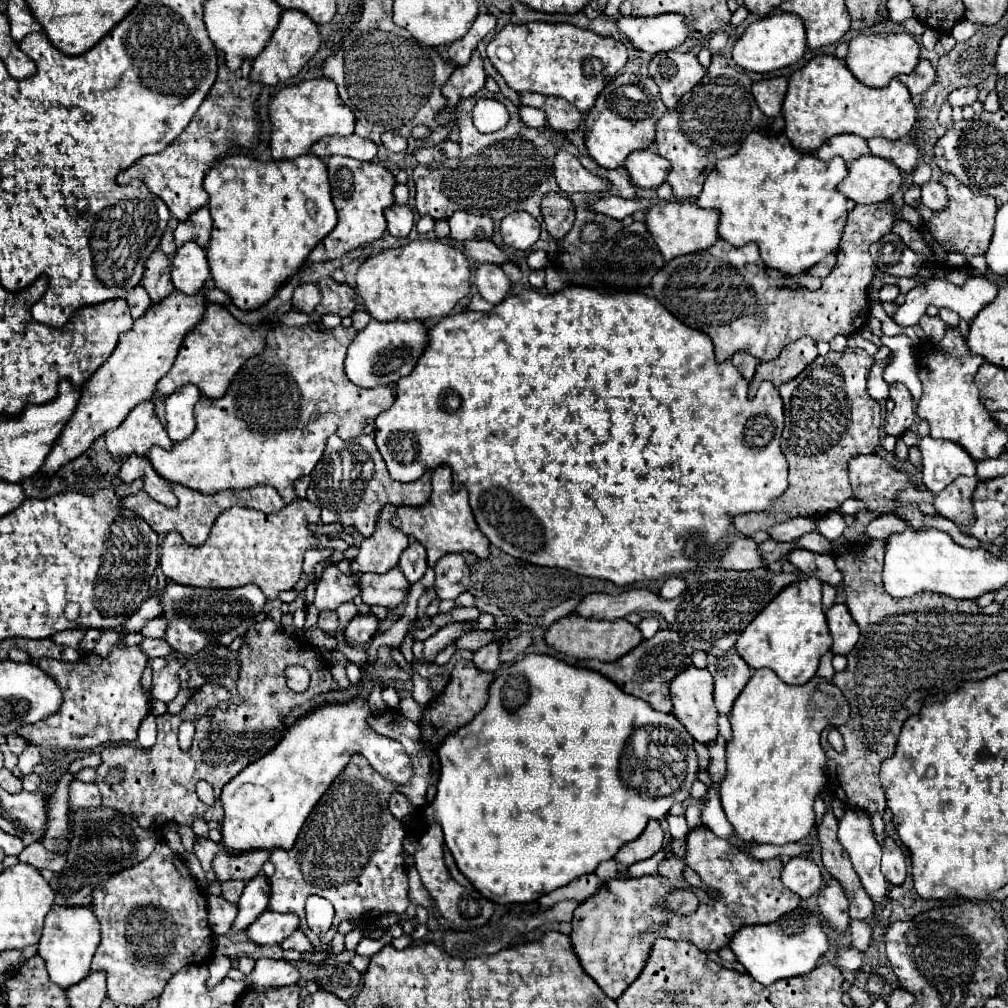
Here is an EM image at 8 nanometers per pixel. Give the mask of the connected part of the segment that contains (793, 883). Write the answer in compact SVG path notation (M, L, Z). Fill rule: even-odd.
M791 858L783 872L781 872L783 884L801 896L801 900L811 898L821 888L821 872L819 866L809 858Z

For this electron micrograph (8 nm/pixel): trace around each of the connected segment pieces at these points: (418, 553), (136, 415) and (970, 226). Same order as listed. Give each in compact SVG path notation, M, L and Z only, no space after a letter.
M411 542L407 546L407 550L401 554L401 562L399 562L399 568L403 570L405 578L413 584L417 580L423 578L425 570L427 570L427 554L425 554L425 548L421 546L421 542Z
M153 400L137 404L119 428L105 432L105 442L107 450L115 456L129 456L133 452L145 456L153 446L161 446L163 450L169 450L173 446L155 414Z
M943 174L941 184L947 188L949 206L945 210L935 212L931 222L927 222L921 232L923 232L927 244L931 246L933 254L935 254L935 262L945 264L945 266L951 268L951 266L957 266L957 264L951 264L947 260L947 254L959 252L959 254L975 256L975 254L983 254L989 248L997 206L995 206L995 198L973 194L967 186L957 182L951 174Z

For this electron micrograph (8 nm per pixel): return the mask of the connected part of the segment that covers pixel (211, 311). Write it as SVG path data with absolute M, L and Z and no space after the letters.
M209 304L205 318L197 324L183 340L183 348L179 350L173 368L157 382L157 392L161 396L173 394L177 388L185 384L195 384L209 398L221 398L225 390L229 390L229 382L237 376L237 370L253 358L253 354L261 354L265 350L265 334L269 332L269 324L261 324L257 328L239 322L231 312L221 304Z

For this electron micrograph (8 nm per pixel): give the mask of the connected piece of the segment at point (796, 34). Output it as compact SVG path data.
M777 12L773 16L761 18L753 24L749 24L743 32L743 36L735 42L733 46L733 62L745 70L753 70L753 72L771 72L783 66L791 66L795 64L803 52L805 52L805 28L801 18L797 18L797 14L789 14L789 12Z

